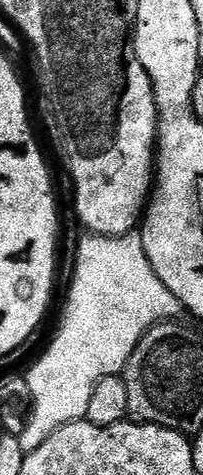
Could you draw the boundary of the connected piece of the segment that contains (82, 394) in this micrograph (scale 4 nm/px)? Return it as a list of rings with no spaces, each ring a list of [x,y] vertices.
[[[87,234],[84,235],[84,237],[84,240],[79,244],[79,253],[75,256],[75,281],[72,282],[71,293],[67,296],[67,309],[63,312],[63,321],[60,322],[59,329],[56,330],[55,337],[51,340],[51,345],[44,350],[43,357],[25,373],[25,379],[31,391],[31,419],[24,424],[22,432],[18,433],[19,445],[25,454],[37,450],[37,446],[44,444],[54,432],[61,430],[66,424],[82,421],[89,410],[89,398],[93,395],[93,386],[97,386],[97,382],[101,382],[101,378],[105,378],[106,376],[118,376],[126,369],[133,350],[139,345],[141,338],[149,329],[164,322],[178,321],[180,317],[182,317],[179,315],[184,315],[185,312],[183,303],[167,289],[165,282],[161,282],[161,278],[157,278],[157,274],[153,270],[153,266],[149,262],[149,258],[143,249],[142,235],[97,236]]]

